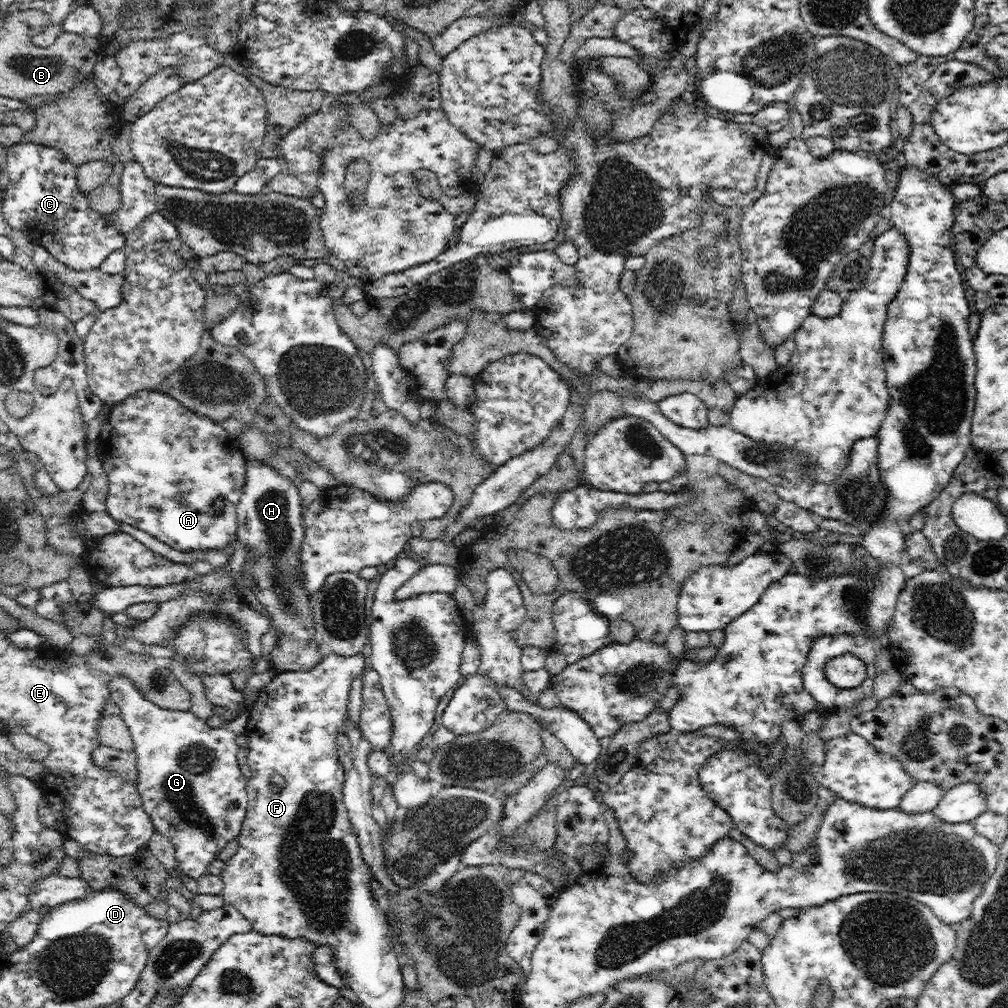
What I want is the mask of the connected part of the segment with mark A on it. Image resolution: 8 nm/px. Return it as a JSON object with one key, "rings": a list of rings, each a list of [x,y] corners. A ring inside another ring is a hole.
{"rings":[[[142,389],[110,408],[98,438],[97,454],[109,480],[107,513],[130,523],[176,550],[224,548],[237,539],[237,504],[244,482],[246,462],[238,439],[232,439],[220,423],[188,410],[171,396]]]}

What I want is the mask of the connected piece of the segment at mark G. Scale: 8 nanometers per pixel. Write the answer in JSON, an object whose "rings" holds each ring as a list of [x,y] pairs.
{"rings":[[[111,676],[108,689],[110,689],[109,698],[114,700],[114,702],[120,707],[121,715],[130,729],[130,734],[135,744],[134,751],[137,756],[136,766],[138,772],[137,792],[140,794],[145,812],[150,816],[155,829],[162,834],[163,837],[168,838],[170,843],[174,846],[174,849],[176,849],[176,861],[178,862],[176,869],[181,870],[183,874],[186,874],[188,877],[192,877],[197,881],[198,878],[209,872],[208,866],[210,866],[214,860],[217,860],[217,855],[224,850],[228,845],[228,842],[230,842],[230,840],[239,839],[240,830],[242,829],[242,824],[247,814],[247,779],[242,775],[240,765],[238,765],[238,761],[236,761],[236,754],[238,754],[238,749],[240,748],[240,746],[236,744],[236,736],[245,732],[247,720],[249,719],[248,714],[240,714],[238,718],[228,721],[224,726],[214,728],[208,725],[204,719],[196,717],[191,711],[168,710],[159,707],[151,700],[146,699],[144,694],[136,688],[136,685],[125,676]]]}

